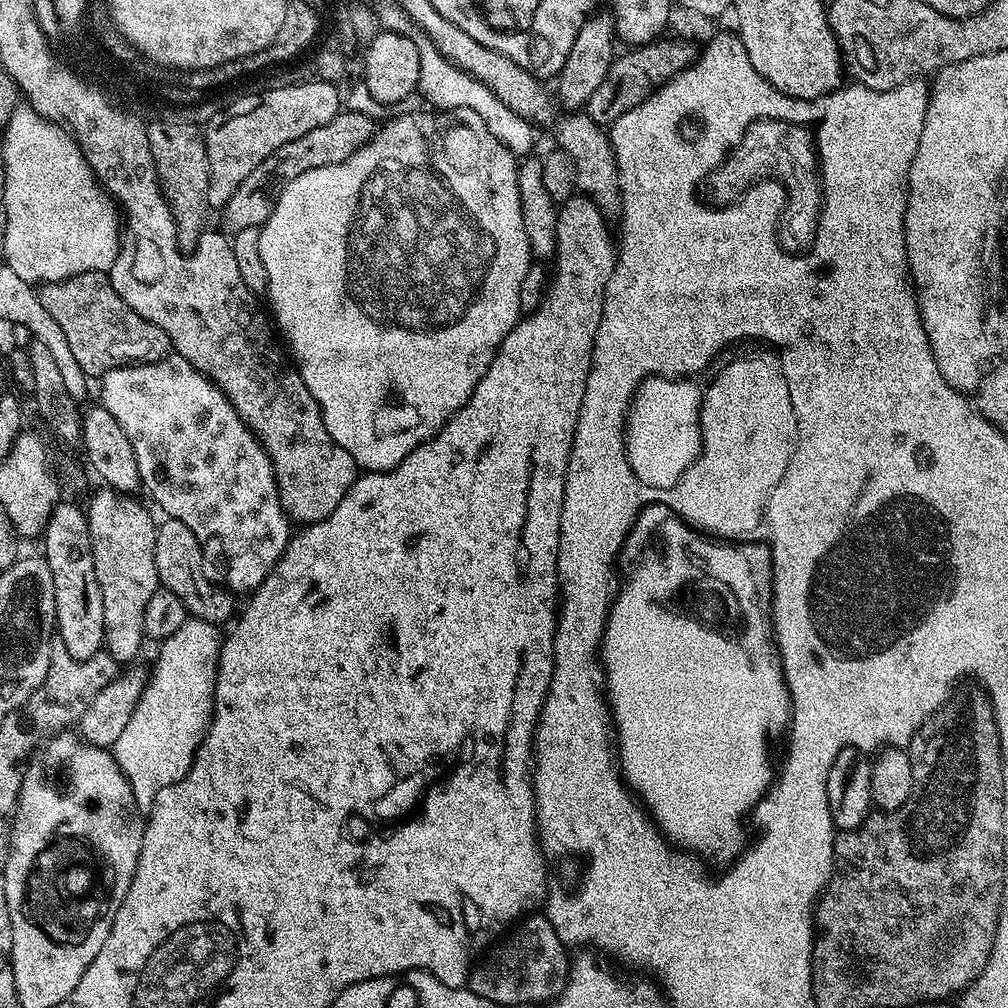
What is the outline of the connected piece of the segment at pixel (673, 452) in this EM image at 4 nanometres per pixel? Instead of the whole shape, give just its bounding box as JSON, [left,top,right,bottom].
[625,376,703,489]

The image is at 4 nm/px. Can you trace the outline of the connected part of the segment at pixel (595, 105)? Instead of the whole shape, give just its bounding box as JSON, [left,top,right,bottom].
[586,38,698,126]

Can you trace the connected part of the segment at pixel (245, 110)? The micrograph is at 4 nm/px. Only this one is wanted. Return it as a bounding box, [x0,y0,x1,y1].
[203,78,342,209]

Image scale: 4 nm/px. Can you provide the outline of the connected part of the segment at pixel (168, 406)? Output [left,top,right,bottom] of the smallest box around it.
[99,354,290,594]

